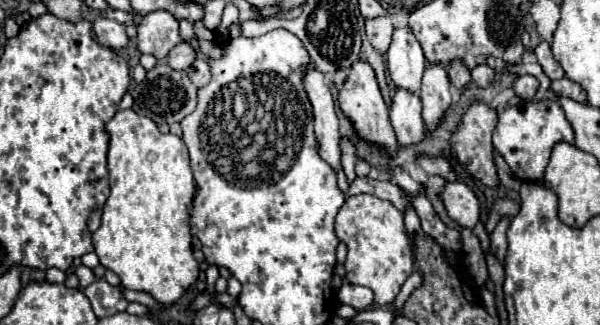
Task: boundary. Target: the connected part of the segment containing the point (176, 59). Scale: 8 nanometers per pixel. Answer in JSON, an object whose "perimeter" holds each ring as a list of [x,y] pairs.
{"perimeter":[[[180,42],[168,56],[168,64],[174,70],[186,70],[188,66],[192,66],[192,62],[198,58],[198,50],[196,46],[192,46],[190,42]]]}

